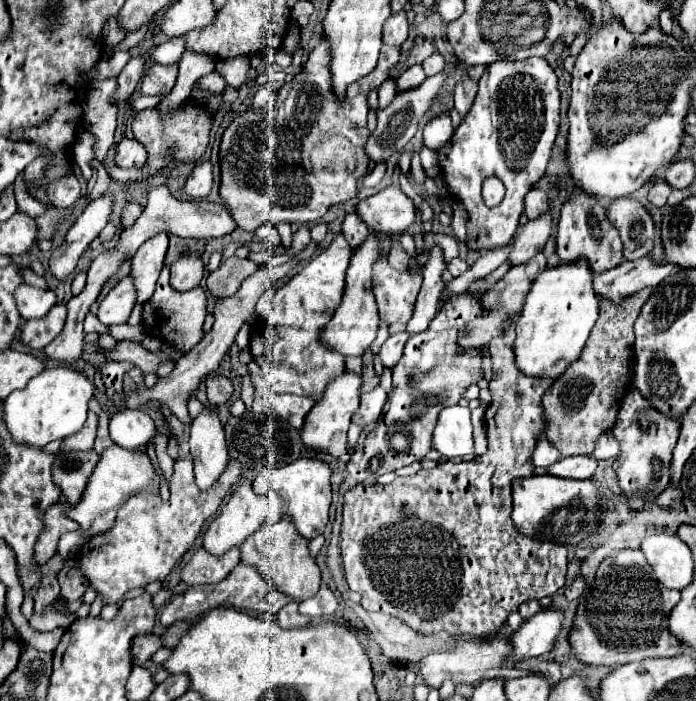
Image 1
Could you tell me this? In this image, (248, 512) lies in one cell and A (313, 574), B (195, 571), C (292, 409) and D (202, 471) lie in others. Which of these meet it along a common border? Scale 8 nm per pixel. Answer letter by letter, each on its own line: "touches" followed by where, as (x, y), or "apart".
A: touches (276, 521)
B: touches (220, 554)
C: apart
D: apart

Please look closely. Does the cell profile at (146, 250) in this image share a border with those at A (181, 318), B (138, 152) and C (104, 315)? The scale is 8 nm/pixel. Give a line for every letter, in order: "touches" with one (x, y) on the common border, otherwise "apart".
A: touches (159, 275)
B: apart
C: touches (135, 285)

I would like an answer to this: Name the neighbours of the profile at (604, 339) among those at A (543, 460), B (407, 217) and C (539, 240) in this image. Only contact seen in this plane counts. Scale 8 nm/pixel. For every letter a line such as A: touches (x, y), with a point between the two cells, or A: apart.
A: touches (553, 444)
B: apart
C: apart

